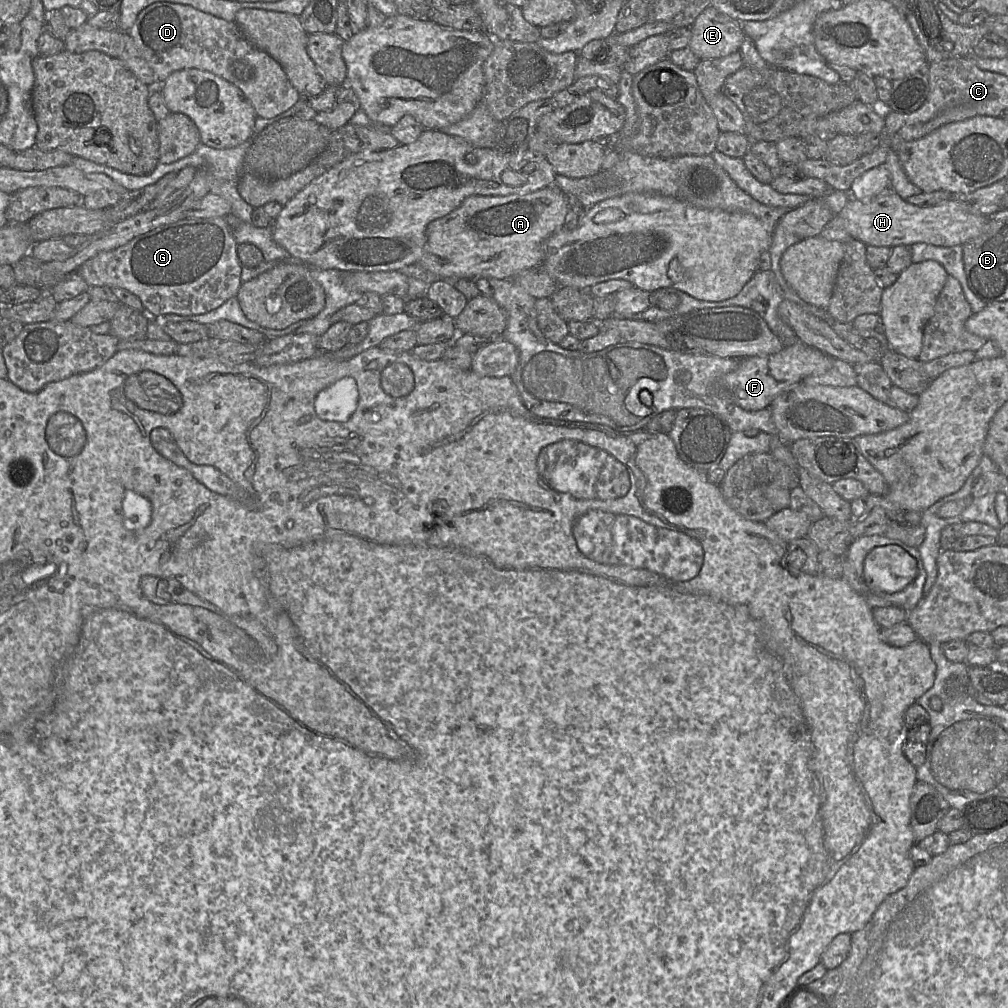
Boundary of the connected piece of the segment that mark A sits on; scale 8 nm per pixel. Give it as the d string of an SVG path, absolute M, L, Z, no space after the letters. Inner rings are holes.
M554 185L528 194L469 196L457 209L428 224L423 253L415 264L443 280L510 279L521 271L542 264L547 239L564 226L573 204L572 199Z

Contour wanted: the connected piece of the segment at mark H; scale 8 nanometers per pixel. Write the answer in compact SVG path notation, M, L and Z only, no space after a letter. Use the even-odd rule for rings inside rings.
M891 188L869 201L850 198L836 215L843 228L854 240L866 246L888 247L908 246L925 243L940 247L963 245L977 237L986 225L988 218L981 215L962 197L935 206L919 207L901 199Z

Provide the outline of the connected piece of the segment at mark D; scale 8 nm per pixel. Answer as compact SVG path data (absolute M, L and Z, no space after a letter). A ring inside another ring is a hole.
M160 1L138 14L128 34L156 74L158 86L177 70L207 70L239 88L252 104L257 117L265 119L287 111L301 97L281 65L252 45L235 21L226 21L190 5Z

